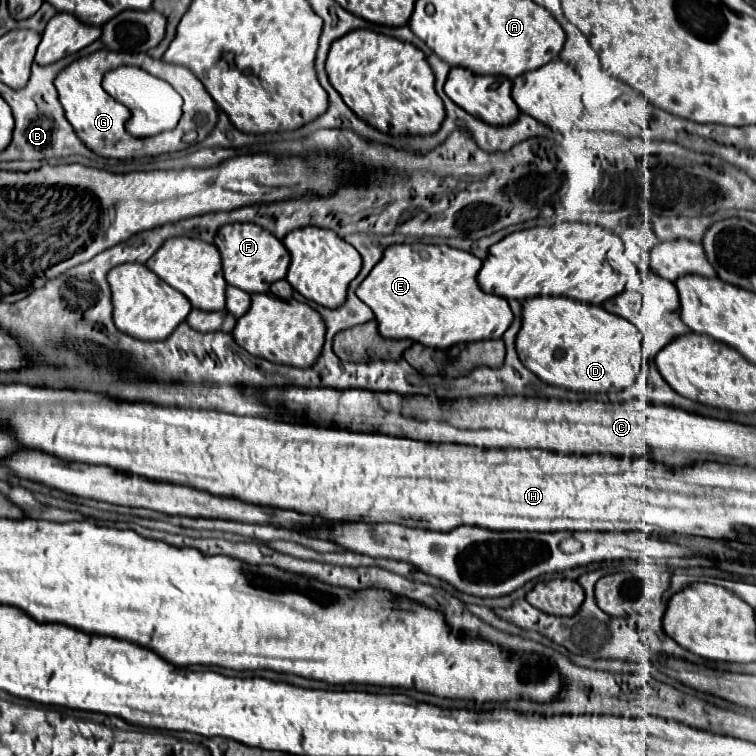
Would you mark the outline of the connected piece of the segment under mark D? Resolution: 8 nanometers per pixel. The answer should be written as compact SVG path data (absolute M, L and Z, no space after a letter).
M536 296L522 302L522 328L516 336L516 350L520 362L548 384L574 392L608 392L612 388L622 390L634 384L642 364L640 340L642 334L632 322L606 312L602 306L576 302L572 298Z

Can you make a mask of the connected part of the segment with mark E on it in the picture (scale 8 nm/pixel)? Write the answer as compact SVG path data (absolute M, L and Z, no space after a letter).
M394 244L384 250L382 260L358 286L356 296L368 304L376 316L378 330L384 338L410 338L432 348L450 348L458 342L499 339L512 324L512 310L506 298L486 294L480 290L476 276L482 268L482 260L470 252L440 244Z

